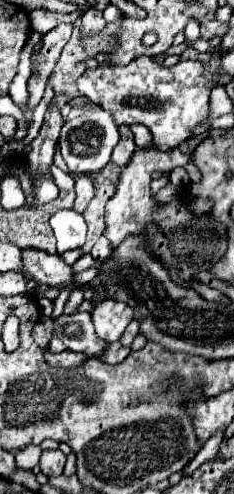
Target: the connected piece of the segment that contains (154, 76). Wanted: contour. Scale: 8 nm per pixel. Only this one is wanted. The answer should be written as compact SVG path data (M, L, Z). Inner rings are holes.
M138 57L126 67L108 65L108 67L88 69L76 81L76 85L78 85L78 91L82 95L86 95L92 103L96 103L104 111L112 113L112 117L118 125L132 125L132 123L146 125L150 129L152 137L154 137L154 145L160 147L162 151L166 151L166 149L178 147L180 143L190 139L192 129L198 123L206 121L206 117L208 117L208 97L210 97L210 89L216 85L216 81L214 81L216 73L218 71L214 71L210 67L204 67L196 61L182 61L182 63L176 63L174 67L160 67L150 57Z

